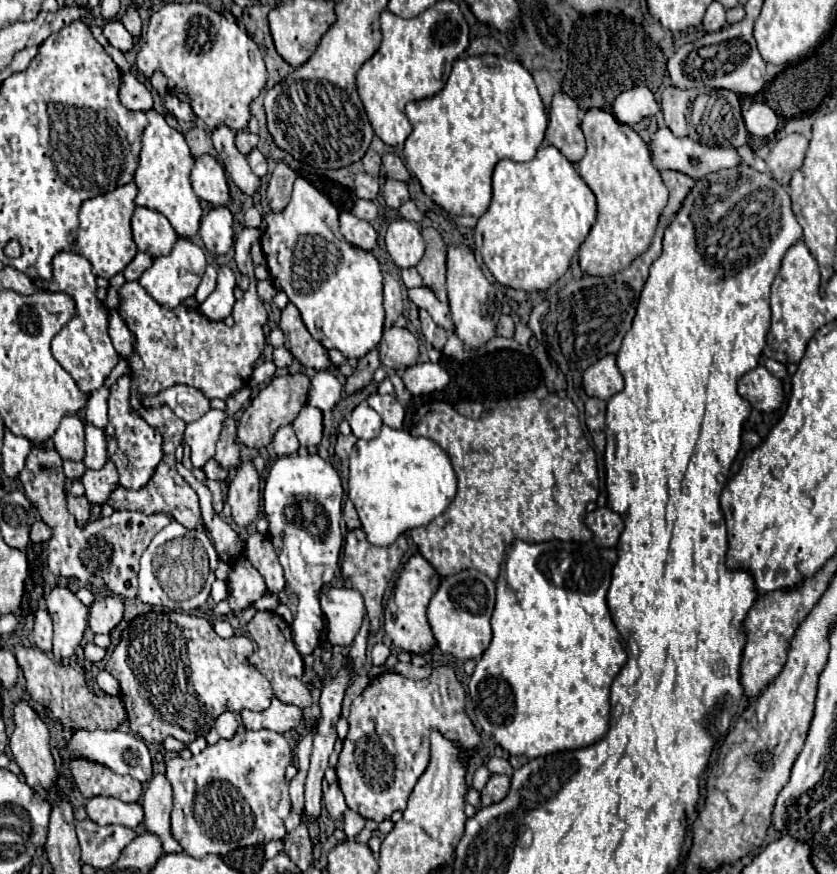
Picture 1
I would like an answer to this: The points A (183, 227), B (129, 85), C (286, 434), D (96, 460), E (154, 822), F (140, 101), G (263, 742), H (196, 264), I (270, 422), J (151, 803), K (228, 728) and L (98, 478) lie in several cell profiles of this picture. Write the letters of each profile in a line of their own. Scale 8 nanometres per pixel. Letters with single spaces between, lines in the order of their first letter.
A
B F
C
D
E J
G
H
I
K
L

